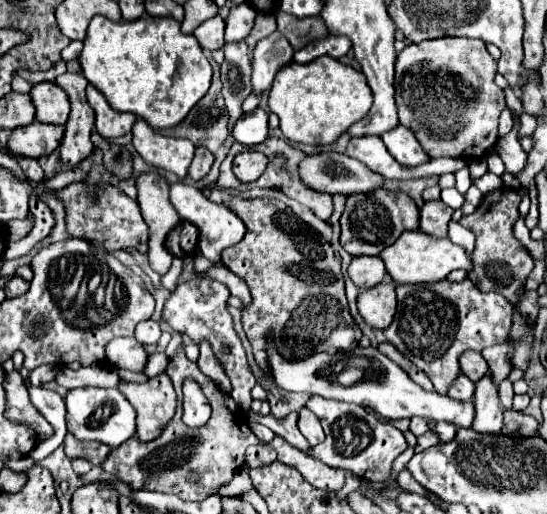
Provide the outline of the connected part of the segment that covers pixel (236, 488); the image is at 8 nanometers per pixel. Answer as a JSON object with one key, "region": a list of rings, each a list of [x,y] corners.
{"region":[[[240,469],[240,471],[234,475],[232,483],[228,483],[226,487],[222,487],[222,489],[218,491],[218,495],[240,495],[240,493],[250,491],[250,489],[252,489],[252,487],[250,487],[250,479],[246,477],[246,469]]]}

